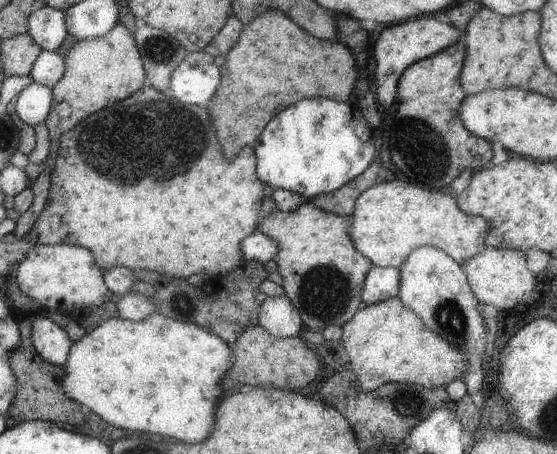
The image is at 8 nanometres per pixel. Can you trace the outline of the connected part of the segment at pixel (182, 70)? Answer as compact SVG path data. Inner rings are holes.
M191 51L175 67L168 90L179 102L203 106L214 95L217 84L219 68L213 64L212 56L203 51Z

